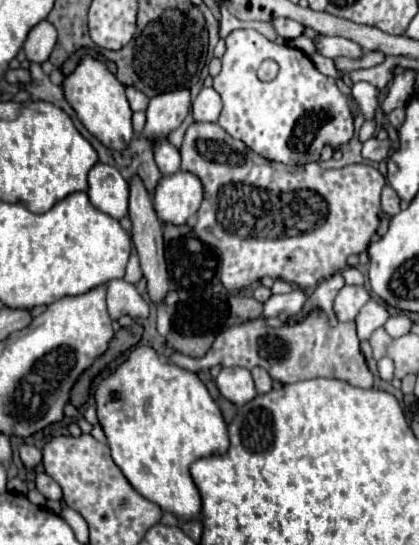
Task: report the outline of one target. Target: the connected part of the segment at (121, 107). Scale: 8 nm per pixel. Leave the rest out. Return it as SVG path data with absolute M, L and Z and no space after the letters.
M82 57L76 71L64 79L62 89L68 103L74 107L78 119L82 121L82 125L102 145L114 151L124 151L130 147L134 129L132 129L132 111L124 93L124 85L106 69L104 63L92 57Z

